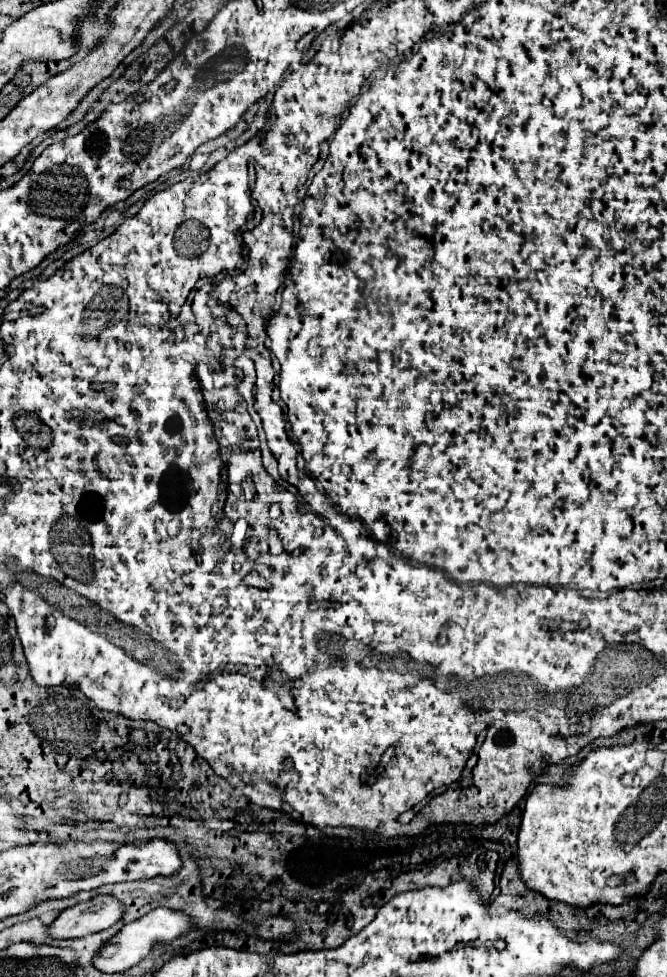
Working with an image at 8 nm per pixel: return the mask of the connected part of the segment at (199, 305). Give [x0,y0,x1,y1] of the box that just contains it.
[191,289,210,324]

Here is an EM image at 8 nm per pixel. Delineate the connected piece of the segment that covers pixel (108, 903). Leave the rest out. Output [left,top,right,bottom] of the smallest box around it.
[50,894,126,938]

